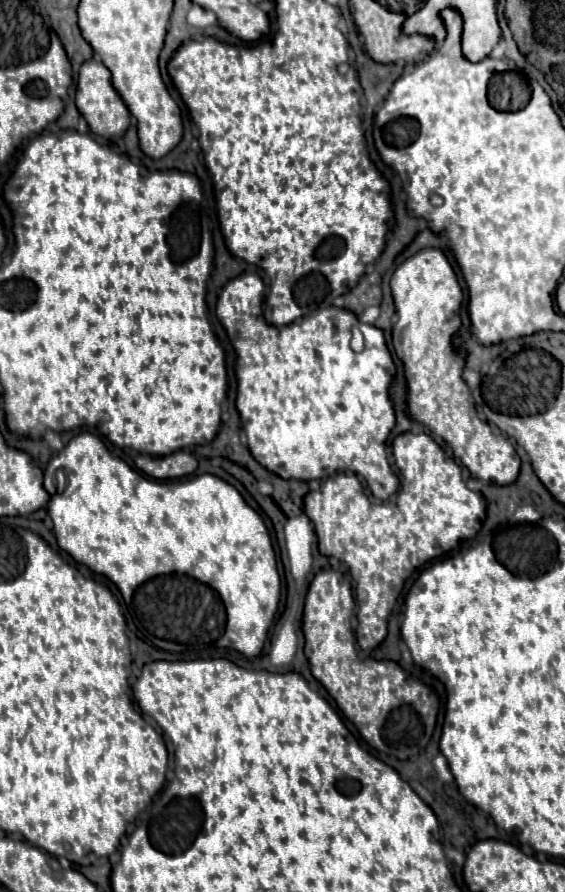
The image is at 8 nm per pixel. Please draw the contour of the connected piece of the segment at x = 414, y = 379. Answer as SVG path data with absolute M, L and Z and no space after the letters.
M424 248L396 268L390 280L390 288L392 288L392 296L396 304L396 314L398 314L398 322L394 324L394 332L392 332L392 344L396 350L396 356L404 362L404 374L408 380L408 414L420 424L424 424L428 430L432 430L436 436L440 436L452 448L454 456L476 478L482 478L486 482L494 482L500 486L512 484L520 472L520 456L516 454L514 444L506 436L494 434L492 426L476 416L470 388L462 378L462 370L466 362L464 352L454 352L454 346L452 346L452 336L458 332L462 324L460 304L464 300L464 294L450 260L438 248Z

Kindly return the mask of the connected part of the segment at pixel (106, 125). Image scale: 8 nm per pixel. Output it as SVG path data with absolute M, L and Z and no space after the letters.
M98 58L86 60L80 68L78 90L76 90L76 106L78 106L80 114L86 118L90 130L96 136L102 136L106 140L110 140L110 136L114 136L114 134L122 136L126 132L126 128L130 126L130 110L124 104L124 100L120 98L120 94L116 92L116 88L112 86L110 70Z

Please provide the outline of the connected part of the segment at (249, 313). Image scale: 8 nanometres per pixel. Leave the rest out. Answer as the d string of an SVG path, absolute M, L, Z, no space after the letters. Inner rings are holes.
M254 272L240 274L238 278L230 280L216 304L216 314L222 320L228 338L238 354L236 408L240 412L242 428L248 436L248 448L252 456L270 472L282 478L296 478L306 482L326 478L332 472L350 470L366 480L370 492L376 498L392 498L400 482L388 462L386 440L396 422L394 404L388 392L396 374L396 364L386 346L384 332L372 324L360 322L354 312L336 306L316 310L288 326L272 326L262 316L262 302L264 280ZM354 326L364 334L362 352L354 352L350 348Z

